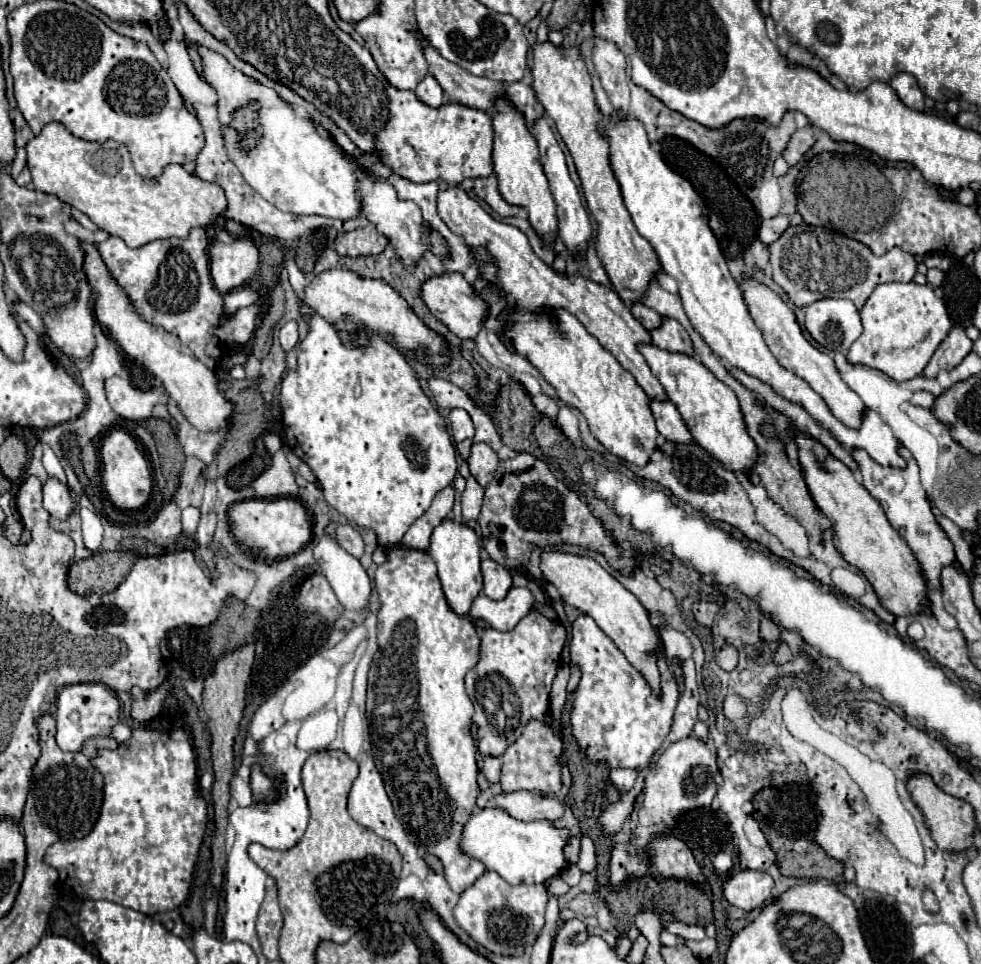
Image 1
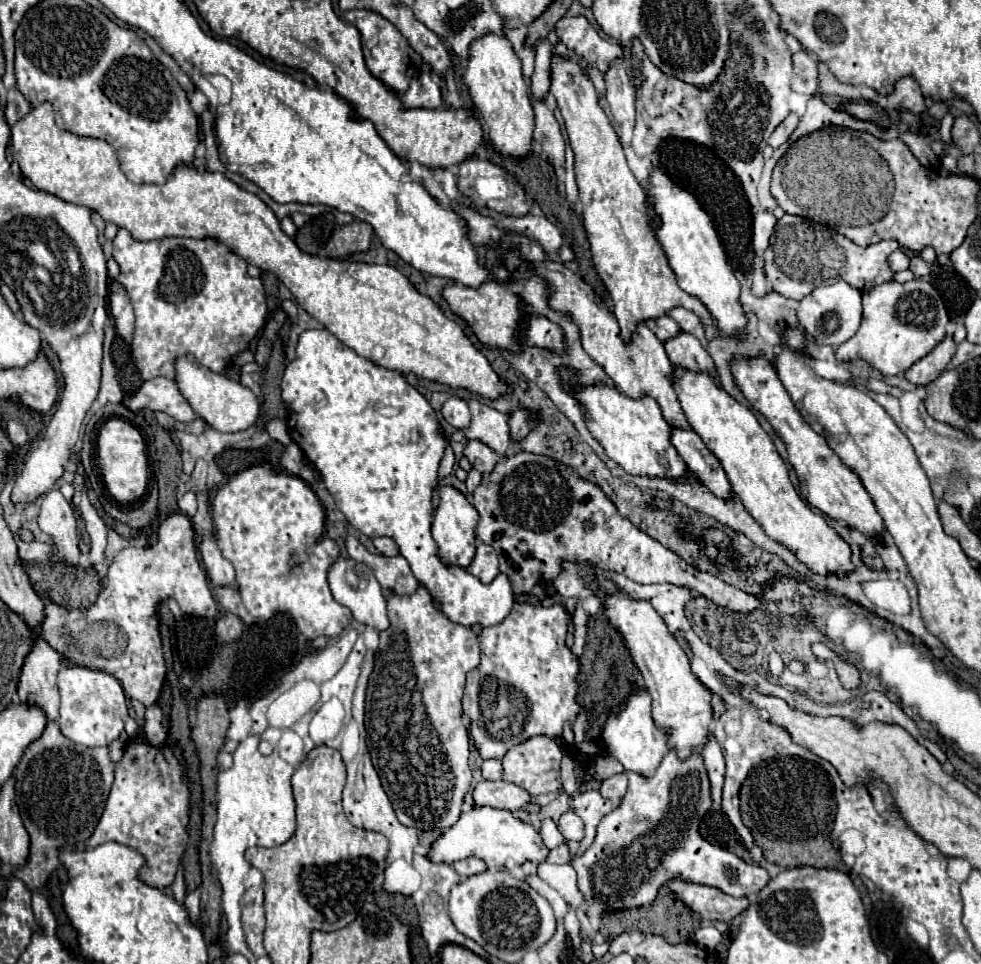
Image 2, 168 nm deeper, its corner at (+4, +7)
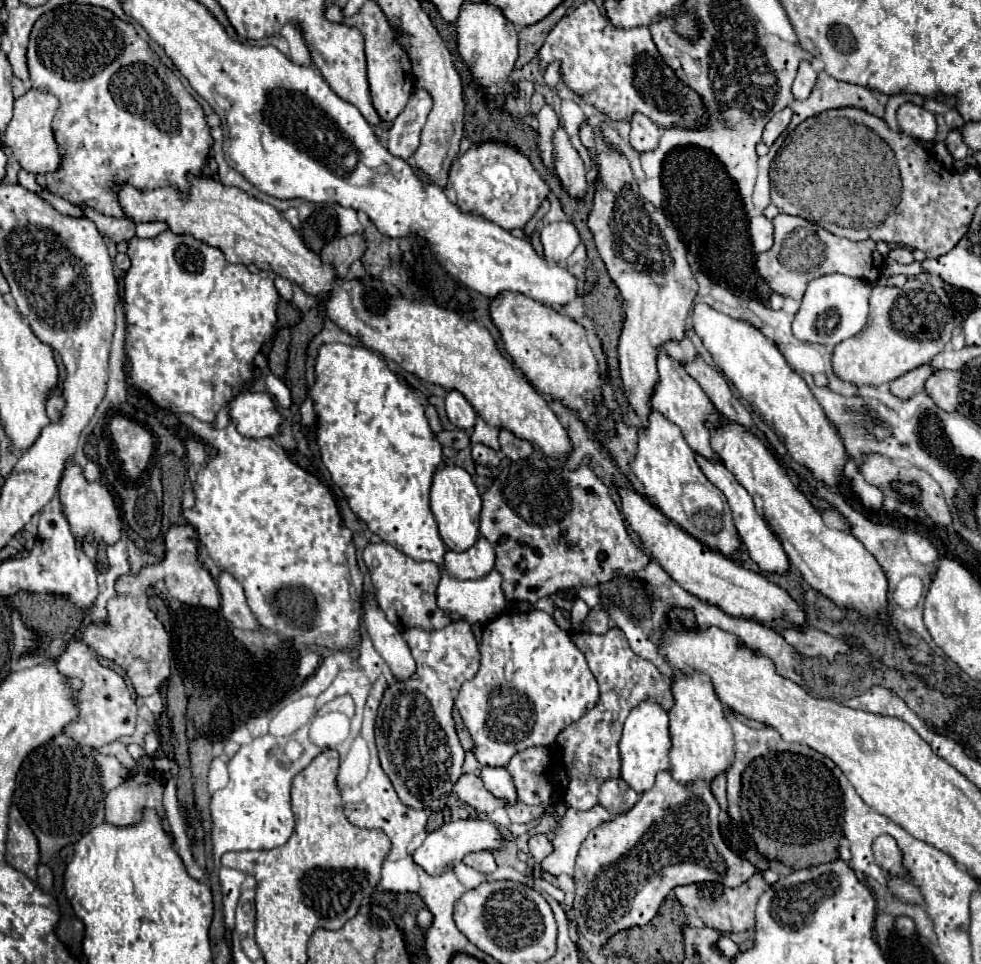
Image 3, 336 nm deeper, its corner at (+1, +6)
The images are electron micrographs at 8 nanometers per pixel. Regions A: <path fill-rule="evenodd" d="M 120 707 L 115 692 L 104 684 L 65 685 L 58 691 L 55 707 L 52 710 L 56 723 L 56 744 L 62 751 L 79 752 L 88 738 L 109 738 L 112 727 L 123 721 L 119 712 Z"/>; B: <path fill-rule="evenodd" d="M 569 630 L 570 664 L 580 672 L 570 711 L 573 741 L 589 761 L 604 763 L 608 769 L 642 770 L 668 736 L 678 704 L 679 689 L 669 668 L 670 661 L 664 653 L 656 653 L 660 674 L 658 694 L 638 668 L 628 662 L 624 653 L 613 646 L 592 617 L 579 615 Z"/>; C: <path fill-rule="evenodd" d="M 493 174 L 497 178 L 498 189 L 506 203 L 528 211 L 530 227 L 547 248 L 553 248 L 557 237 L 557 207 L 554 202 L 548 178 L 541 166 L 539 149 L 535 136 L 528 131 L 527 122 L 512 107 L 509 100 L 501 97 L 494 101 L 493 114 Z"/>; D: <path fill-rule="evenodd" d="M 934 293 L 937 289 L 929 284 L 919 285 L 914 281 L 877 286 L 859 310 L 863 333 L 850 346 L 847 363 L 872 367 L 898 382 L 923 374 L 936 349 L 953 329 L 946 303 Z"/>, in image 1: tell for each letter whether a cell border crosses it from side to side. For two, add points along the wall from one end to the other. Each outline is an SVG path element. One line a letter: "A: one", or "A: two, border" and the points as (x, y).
A: one
B: one
C: one
D: one

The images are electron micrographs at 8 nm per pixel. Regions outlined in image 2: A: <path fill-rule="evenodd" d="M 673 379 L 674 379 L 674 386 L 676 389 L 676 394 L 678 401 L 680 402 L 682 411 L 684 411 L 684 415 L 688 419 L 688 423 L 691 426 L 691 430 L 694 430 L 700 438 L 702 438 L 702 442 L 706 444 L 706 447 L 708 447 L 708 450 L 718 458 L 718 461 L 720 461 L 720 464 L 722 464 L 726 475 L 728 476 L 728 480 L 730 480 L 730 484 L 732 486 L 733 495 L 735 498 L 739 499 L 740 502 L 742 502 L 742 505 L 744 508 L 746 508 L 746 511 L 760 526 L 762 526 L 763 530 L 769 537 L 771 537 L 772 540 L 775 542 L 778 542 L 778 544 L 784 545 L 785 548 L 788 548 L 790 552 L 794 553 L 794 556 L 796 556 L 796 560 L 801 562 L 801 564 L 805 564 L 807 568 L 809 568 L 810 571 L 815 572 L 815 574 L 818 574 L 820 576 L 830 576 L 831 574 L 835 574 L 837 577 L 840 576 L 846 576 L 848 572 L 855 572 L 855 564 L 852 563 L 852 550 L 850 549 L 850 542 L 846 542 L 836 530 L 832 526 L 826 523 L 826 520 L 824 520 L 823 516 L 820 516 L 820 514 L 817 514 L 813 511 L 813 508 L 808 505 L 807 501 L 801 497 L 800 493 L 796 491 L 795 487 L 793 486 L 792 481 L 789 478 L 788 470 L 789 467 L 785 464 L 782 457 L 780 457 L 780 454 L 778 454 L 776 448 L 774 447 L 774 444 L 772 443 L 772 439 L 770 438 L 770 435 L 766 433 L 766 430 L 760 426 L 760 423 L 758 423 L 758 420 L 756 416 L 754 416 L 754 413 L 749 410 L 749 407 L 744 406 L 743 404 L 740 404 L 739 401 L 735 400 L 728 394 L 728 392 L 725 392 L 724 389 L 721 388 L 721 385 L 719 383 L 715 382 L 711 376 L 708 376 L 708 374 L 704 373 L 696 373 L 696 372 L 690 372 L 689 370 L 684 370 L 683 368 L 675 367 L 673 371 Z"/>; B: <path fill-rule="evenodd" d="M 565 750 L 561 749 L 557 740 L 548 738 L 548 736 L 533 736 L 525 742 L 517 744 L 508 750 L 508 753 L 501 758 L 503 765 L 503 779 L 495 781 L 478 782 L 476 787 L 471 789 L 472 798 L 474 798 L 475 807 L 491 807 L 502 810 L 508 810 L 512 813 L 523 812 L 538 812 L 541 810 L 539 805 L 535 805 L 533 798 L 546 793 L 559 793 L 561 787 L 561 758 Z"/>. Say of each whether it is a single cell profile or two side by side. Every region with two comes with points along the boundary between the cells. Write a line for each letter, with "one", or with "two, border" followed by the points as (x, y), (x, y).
A: one
B: two, border (503, 779), (519, 785), (532, 798)

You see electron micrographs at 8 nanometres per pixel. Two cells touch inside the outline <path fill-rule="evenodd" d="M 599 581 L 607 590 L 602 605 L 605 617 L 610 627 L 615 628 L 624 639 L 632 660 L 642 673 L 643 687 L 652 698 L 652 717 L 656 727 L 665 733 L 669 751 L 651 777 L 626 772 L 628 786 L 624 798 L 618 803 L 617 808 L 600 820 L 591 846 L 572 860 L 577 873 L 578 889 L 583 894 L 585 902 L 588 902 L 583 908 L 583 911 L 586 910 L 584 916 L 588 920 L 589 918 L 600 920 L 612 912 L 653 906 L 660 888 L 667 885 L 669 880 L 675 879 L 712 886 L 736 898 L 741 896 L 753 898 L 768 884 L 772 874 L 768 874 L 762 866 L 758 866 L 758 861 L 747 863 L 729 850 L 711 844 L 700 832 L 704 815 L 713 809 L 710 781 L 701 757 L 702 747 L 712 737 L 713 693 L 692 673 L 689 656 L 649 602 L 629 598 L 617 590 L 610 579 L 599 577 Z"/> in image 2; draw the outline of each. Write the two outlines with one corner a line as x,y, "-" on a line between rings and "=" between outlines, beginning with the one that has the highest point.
599,577
607,590
603,610
610,627
615,628
644,678
645,690
652,698
651,714
656,727
667,737
669,750
674,750
680,761
687,760
692,751
701,753
712,737
713,693
692,673
690,660
677,639
669,632
664,620
649,602
629,598
610,579
=
674,750
664,755
653,776
645,777
634,772
626,772
628,778
627,792
618,803
617,808
604,816
596,827
596,836
591,846
583,854
573,859
577,873
577,885
585,902
585,918
600,920
604,915
628,909
653,906
658,891
669,880
683,880
693,884
703,884
722,890
736,898
755,897
770,881
772,874
766,872
757,862
747,863
743,858
711,844
701,834
701,823
704,815
713,809
711,787
701,753
692,751
691,756
680,761

